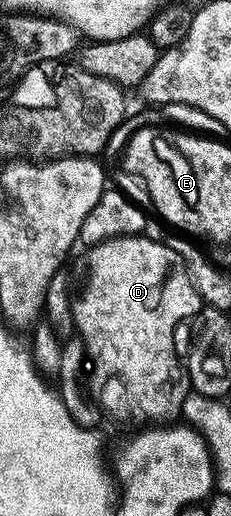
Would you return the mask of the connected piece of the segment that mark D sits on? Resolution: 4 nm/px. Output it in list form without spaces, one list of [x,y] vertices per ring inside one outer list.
[[[148,237],[111,238],[91,247],[87,251],[88,275],[84,287],[72,299],[75,333],[84,343],[84,353],[90,363],[92,397],[107,417],[109,414],[116,422],[133,422],[140,427],[181,417],[189,391],[176,390],[186,378],[181,355],[180,358],[176,355],[176,329],[187,318],[195,319],[202,309],[198,292],[178,252],[168,249],[163,241],[155,242]]]

